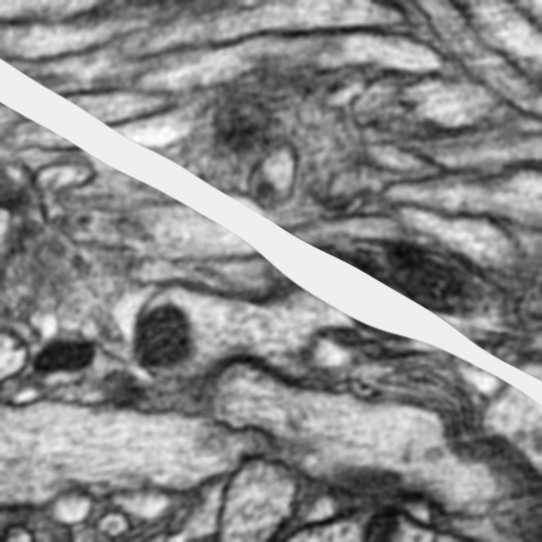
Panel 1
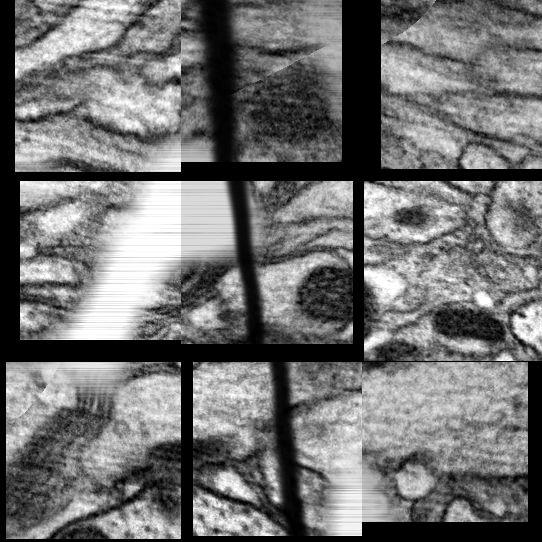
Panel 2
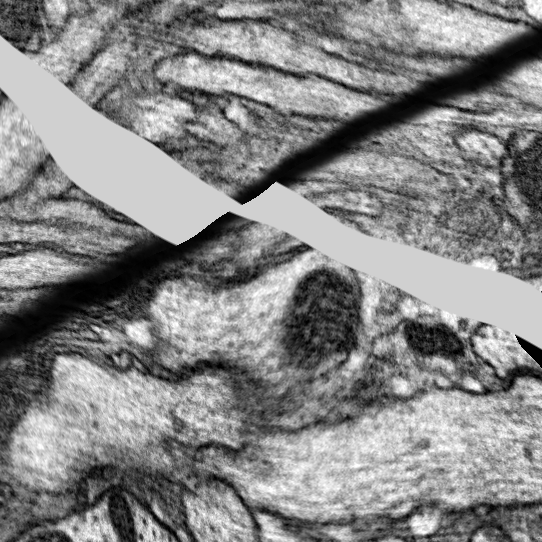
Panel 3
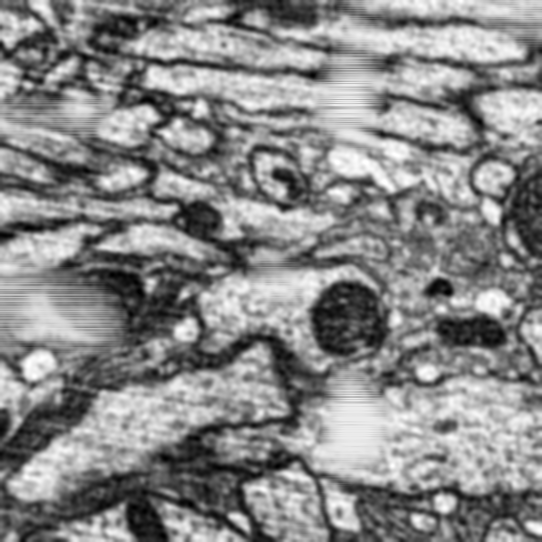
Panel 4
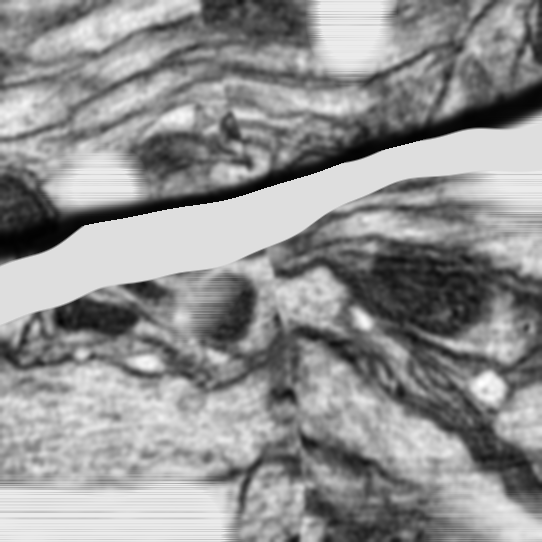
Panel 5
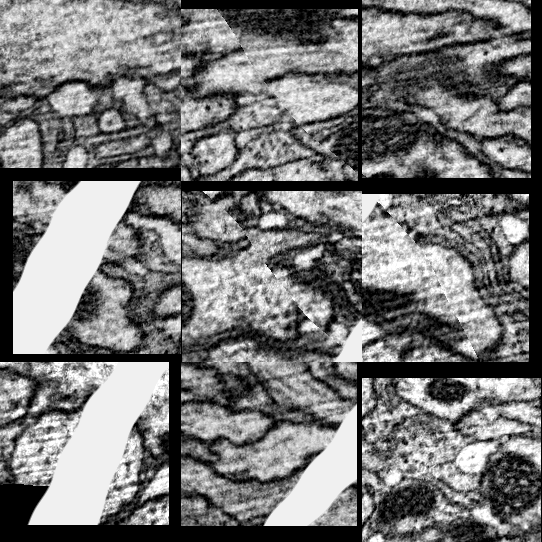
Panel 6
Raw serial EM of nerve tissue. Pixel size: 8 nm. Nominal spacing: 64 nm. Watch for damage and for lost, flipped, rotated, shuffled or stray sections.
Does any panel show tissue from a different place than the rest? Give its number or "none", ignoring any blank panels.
none

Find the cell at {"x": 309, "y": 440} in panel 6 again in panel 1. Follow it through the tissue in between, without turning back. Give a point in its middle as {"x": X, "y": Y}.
{"x": 445, "y": 104}

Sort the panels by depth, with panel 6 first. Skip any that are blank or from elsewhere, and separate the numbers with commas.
6, 2, 1, 3, 4, 5

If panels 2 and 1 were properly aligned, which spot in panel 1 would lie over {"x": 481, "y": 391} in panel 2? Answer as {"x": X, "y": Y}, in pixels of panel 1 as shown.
{"x": 21, "y": 433}

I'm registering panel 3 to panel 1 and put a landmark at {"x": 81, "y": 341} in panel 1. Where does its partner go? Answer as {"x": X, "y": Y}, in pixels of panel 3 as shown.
{"x": 419, "y": 320}

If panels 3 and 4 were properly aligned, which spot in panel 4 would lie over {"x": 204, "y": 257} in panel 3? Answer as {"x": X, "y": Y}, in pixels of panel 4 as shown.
{"x": 230, "y": 259}

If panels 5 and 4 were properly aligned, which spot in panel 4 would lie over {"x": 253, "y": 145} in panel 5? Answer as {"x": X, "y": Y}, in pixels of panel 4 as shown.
{"x": 270, "y": 149}

